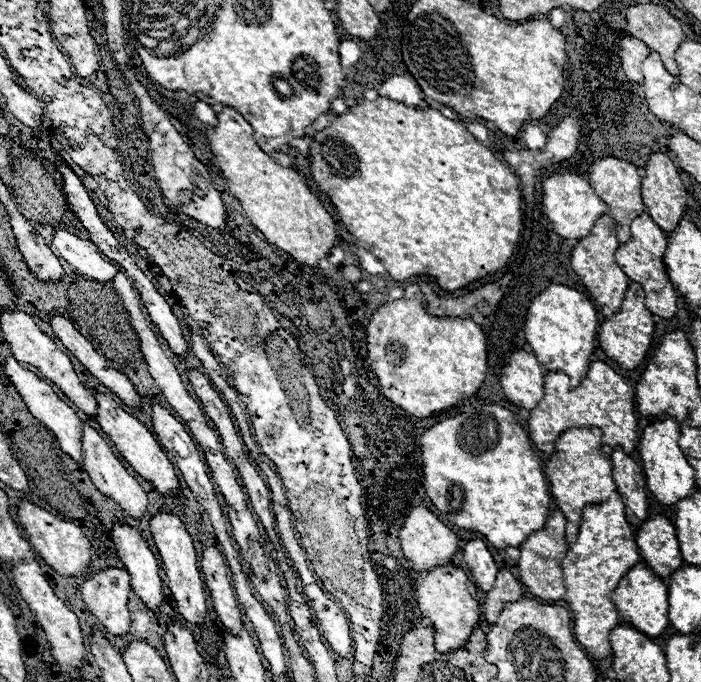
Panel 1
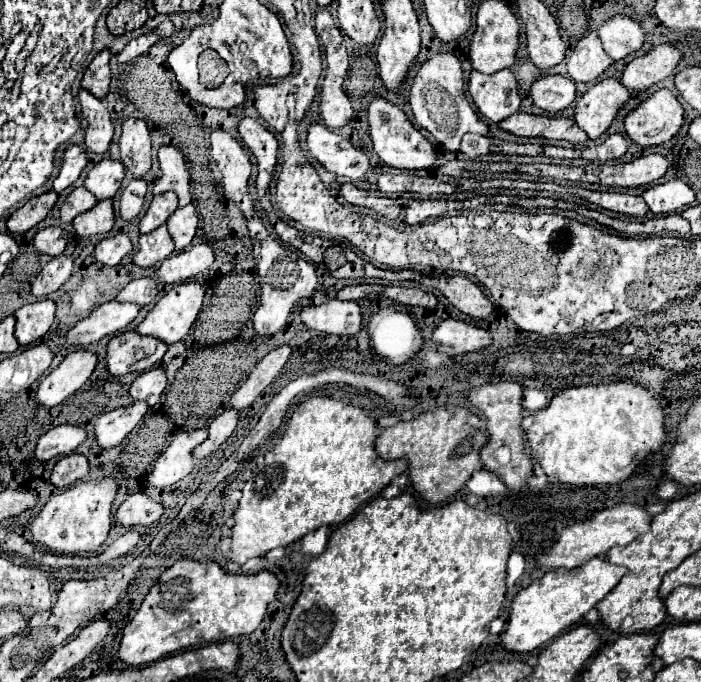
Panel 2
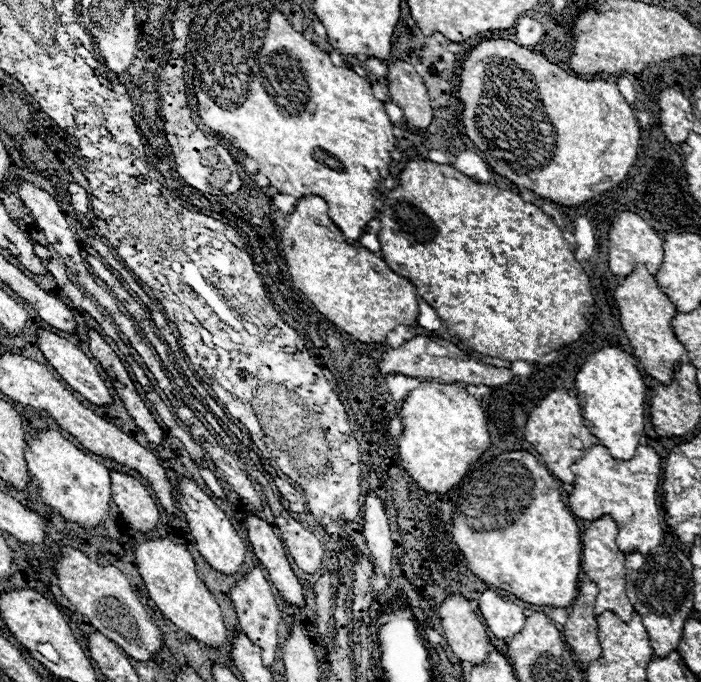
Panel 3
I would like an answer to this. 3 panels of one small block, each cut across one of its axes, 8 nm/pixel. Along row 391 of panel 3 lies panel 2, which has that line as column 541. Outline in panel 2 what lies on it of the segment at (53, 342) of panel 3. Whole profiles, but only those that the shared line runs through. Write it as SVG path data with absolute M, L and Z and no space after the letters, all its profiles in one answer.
M546 74L532 82L530 96L538 108L548 114L558 114L576 98L574 82L560 74Z

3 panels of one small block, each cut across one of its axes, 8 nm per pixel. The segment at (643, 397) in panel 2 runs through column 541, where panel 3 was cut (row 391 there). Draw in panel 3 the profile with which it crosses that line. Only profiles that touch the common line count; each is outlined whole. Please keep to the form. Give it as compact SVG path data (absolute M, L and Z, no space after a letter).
M420 382L404 400L400 420L402 436L398 438L398 450L402 466L426 494L438 498L448 498L462 482L468 468L490 448L488 424L478 400L454 384Z

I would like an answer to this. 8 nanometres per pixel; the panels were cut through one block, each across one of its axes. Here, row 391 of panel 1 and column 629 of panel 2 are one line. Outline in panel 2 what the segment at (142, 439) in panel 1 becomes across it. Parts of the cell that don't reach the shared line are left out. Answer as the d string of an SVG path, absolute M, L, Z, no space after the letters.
M604 78L592 84L574 108L574 120L588 134L588 138L598 138L612 124L616 112L630 98L626 86L614 78Z

